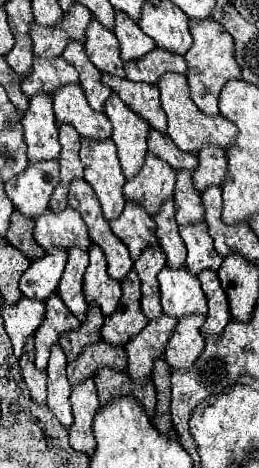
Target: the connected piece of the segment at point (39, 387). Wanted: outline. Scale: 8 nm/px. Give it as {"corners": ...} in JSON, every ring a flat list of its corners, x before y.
{"corners":[[29,341,25,345,25,353,23,357,19,359,21,363,21,371,23,371,23,379,27,383,27,389,29,389,29,395,35,403,39,405,45,405,47,401,47,373,45,371,39,371,35,367,35,349,33,349,33,341]]}

